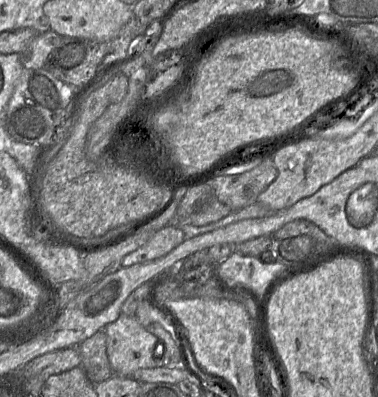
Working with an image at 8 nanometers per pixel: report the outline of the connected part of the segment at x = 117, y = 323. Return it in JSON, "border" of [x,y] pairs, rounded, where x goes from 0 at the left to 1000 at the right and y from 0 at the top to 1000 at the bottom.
{"border":[[[320,791],[278,824],[283,897],[299,940],[347,950],[365,929],[415,924],[413,902],[431,894],[431,864],[373,821],[354,798]]]}

